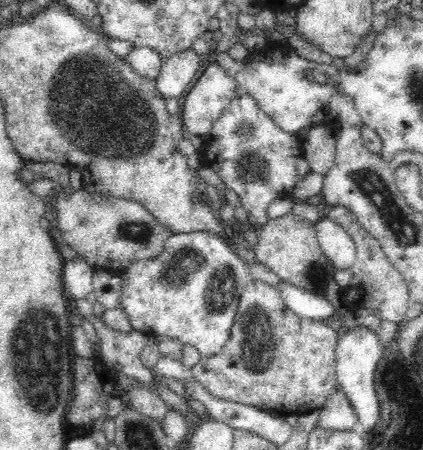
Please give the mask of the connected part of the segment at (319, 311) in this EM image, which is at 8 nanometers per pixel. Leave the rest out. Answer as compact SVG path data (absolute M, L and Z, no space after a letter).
M280 281L276 287L284 299L284 305L298 317L323 322L338 319L334 307L322 292L304 290L288 281Z

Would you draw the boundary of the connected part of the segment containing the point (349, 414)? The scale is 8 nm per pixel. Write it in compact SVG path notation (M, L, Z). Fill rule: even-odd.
M338 385L320 409L316 425L330 430L353 430L357 429L357 421L358 415L354 413L354 407L350 405L346 393Z

